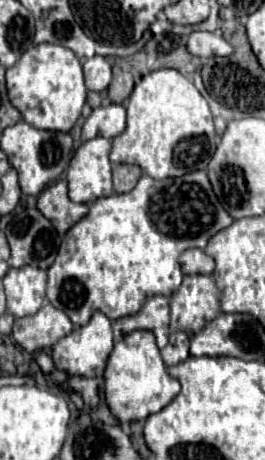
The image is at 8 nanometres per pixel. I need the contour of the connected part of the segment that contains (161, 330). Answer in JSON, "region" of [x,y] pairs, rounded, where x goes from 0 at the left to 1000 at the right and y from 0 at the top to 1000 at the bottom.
{"region":[[[585,641],[540,663],[540,672],[525,680],[426,698],[434,741],[457,741],[464,728],[479,728],[509,715],[577,720],[592,733],[600,759],[615,759],[638,737],[638,646]]]}

